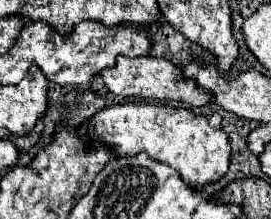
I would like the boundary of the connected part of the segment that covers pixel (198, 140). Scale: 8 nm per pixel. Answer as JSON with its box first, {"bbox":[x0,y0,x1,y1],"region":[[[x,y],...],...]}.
{"bbox":[86,102,230,188],"region":[[[126,102],[96,112],[86,126],[86,138],[94,144],[104,144],[118,156],[134,156],[148,152],[152,158],[174,166],[182,180],[194,188],[220,180],[230,166],[230,136],[222,128],[208,124],[206,116],[194,114],[188,108],[174,108],[150,102]]]}

